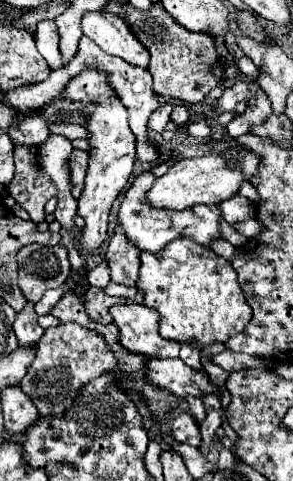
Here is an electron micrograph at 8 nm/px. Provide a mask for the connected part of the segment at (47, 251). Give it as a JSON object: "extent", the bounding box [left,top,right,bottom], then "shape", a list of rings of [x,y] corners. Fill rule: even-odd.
{"extent":[16,245,68,303],"shape":[[[26,245],[16,255],[18,259],[18,287],[28,303],[38,303],[46,289],[60,287],[68,273],[68,251],[62,245]]]}

